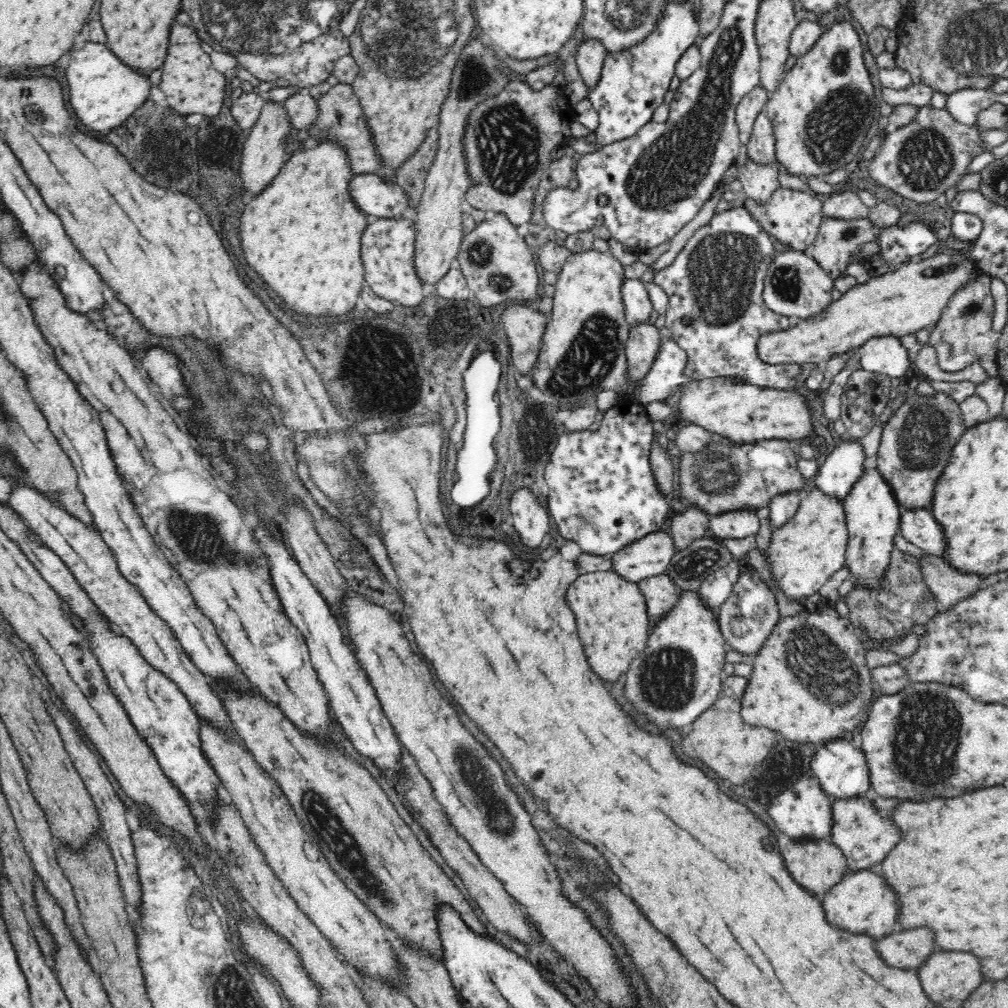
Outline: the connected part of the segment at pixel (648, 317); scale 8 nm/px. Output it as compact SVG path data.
M625 279L622 282L622 302L624 303L626 320L634 326L636 322L652 322L655 309L650 302L644 282L640 279Z

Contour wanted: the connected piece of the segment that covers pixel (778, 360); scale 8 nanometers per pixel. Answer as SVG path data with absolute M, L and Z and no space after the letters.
M947 251L926 259L906 261L879 277L858 283L841 298L832 301L820 315L796 324L782 332L766 332L758 338L756 353L768 364L806 364L828 362L832 356L858 350L874 337L902 338L922 328L932 330L942 316L942 310L964 284L984 274L964 253Z

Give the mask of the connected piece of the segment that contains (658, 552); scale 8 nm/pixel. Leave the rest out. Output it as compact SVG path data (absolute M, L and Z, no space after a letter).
M652 532L612 555L612 570L637 583L665 573L676 552L674 539L668 532Z

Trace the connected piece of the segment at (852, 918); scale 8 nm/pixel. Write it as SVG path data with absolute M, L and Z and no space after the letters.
M877 868L850 871L836 886L830 888L826 898L822 900L826 908L826 920L830 920L830 924L834 924L836 928L846 928L850 932L866 932L874 938L882 938L894 930L896 918L900 914L898 894L876 872L880 871Z

